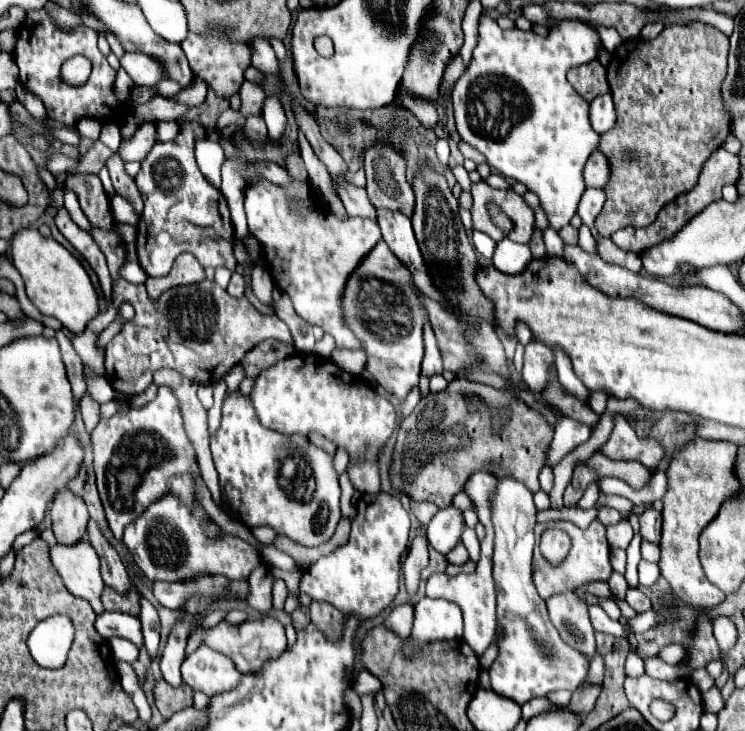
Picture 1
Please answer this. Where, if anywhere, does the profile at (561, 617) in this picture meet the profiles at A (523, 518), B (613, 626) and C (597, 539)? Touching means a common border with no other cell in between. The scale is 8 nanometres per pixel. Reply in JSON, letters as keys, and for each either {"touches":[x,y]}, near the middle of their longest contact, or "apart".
{"A":{"touches":[560,633]},"B":{"touches":[590,619]},"C":{"touches":[559,592]}}

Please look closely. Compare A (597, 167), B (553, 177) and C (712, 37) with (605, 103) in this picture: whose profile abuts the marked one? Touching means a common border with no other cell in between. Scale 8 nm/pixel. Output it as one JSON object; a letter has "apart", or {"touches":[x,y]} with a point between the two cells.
{"A":"apart","B":{"touches":[590,122]},"C":{"touches":[615,112]}}

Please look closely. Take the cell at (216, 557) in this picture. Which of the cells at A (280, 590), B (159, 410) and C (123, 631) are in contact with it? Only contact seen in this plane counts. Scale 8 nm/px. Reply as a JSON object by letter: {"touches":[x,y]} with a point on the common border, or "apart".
{"A":{"touches":[271,595]},"B":{"touches":[150,504]},"C":"apart"}

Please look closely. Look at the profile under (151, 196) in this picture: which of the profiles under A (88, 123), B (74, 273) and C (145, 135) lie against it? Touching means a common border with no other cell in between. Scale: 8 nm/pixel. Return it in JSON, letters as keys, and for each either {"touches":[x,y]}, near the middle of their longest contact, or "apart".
{"A":"apart","B":"apart","C":{"touches":[148,152]}}

